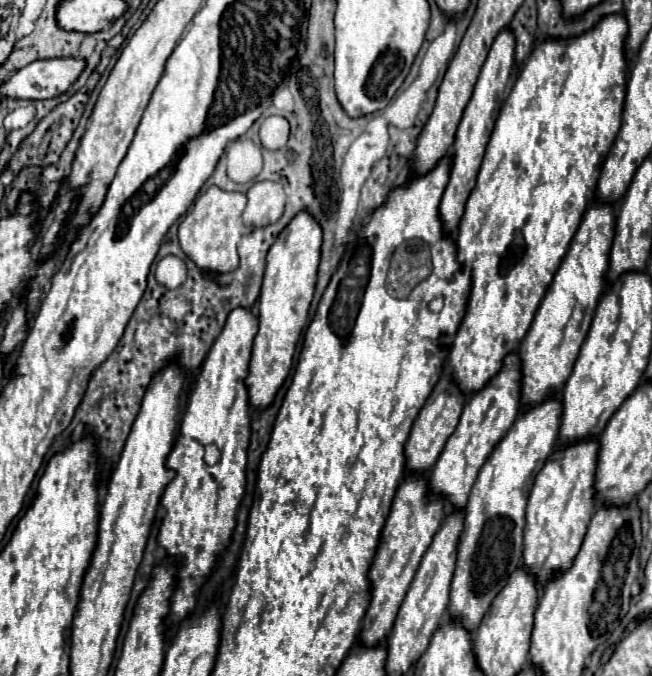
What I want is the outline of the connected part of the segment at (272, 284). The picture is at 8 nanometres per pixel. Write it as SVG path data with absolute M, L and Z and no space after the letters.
M299 212L289 226L279 234L277 242L267 254L267 270L259 294L259 332L253 342L251 368L245 380L249 390L249 404L263 412L275 400L275 394L283 386L293 366L293 354L301 330L307 322L309 304L313 300L317 266L321 256L321 230L315 218L307 212Z

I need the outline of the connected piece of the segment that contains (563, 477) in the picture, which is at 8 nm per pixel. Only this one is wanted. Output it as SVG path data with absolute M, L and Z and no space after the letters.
M583 440L561 452L553 452L535 478L527 504L523 568L535 578L535 586L539 590L545 588L555 574L569 570L575 554L579 554L591 514L595 512L593 476L597 466L597 450L597 440Z

